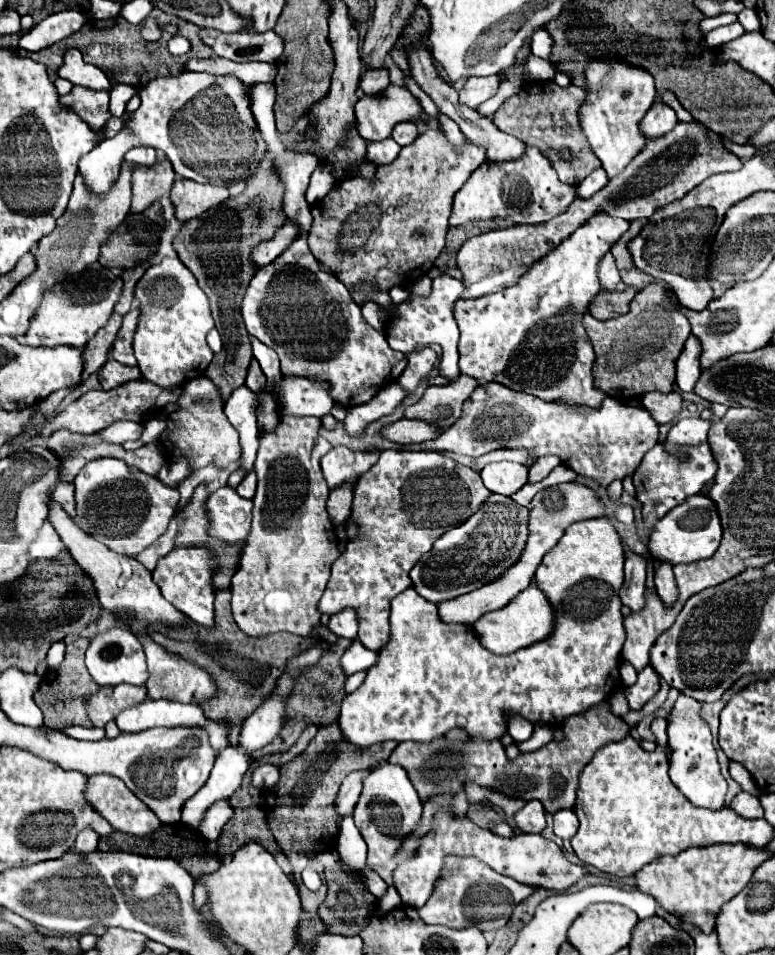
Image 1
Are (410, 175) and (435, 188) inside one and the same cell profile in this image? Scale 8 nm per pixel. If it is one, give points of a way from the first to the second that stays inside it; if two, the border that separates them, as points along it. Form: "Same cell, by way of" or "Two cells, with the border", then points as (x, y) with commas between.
Same cell, by way of (422, 181)

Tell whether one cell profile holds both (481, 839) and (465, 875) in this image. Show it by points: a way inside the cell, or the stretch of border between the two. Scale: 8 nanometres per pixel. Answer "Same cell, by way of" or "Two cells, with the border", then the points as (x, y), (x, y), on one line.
Two cells, with the border (457, 860), (474, 859), (482, 861), (492, 870), (501, 873), (501, 875), (506, 875), (522, 883)

